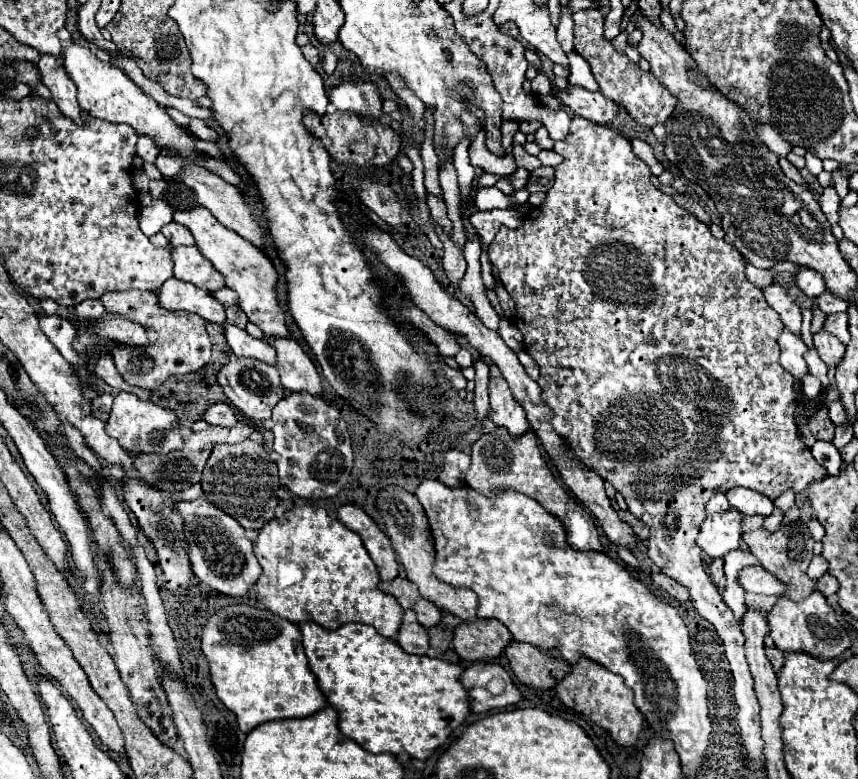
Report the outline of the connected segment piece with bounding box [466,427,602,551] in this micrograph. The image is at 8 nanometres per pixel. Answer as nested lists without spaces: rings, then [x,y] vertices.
[[[500,427],[484,433],[472,445],[472,465],[466,473],[466,485],[476,489],[478,493],[484,493],[486,497],[494,497],[496,493],[508,491],[508,489],[524,493],[524,495],[536,499],[548,513],[552,513],[556,519],[562,521],[562,525],[566,529],[566,541],[568,541],[568,545],[572,545],[572,549],[602,551],[600,535],[592,521],[590,511],[586,507],[582,507],[576,499],[572,499],[572,495],[556,483],[556,479],[542,455],[538,439],[530,431],[516,439],[510,437],[506,429],[500,429]]]

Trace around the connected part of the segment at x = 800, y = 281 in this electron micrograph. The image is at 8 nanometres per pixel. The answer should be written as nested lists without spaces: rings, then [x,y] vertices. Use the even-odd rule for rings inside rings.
[[[800,267],[800,273],[796,275],[796,285],[812,299],[826,291],[824,279],[820,277],[820,273],[816,273],[812,269],[804,269],[804,267]]]

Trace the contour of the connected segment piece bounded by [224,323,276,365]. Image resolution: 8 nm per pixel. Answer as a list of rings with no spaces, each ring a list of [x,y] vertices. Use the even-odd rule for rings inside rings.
[[[224,325],[226,331],[226,339],[230,349],[238,355],[238,357],[252,357],[258,361],[264,361],[268,365],[276,365],[276,349],[272,345],[268,345],[262,339],[254,339],[250,337],[244,329],[238,329],[234,325]]]

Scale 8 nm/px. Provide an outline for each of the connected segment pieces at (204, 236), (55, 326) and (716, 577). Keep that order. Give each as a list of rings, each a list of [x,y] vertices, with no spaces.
[[[204,207],[176,211],[174,221],[184,225],[194,235],[196,247],[200,249],[200,253],[224,275],[226,287],[230,287],[238,293],[240,307],[248,315],[250,323],[258,325],[264,331],[264,335],[268,335],[270,339],[290,337],[290,331],[286,327],[286,315],[280,309],[276,289],[274,289],[274,285],[278,281],[278,273],[276,273],[274,265],[270,263],[270,259],[258,247],[254,247],[250,241],[240,237],[236,231],[218,223],[216,217],[212,213],[208,213],[208,209],[204,209]]]
[[[38,313],[38,321],[40,321],[40,329],[44,331],[44,335],[50,339],[52,345],[56,345],[56,349],[60,351],[60,355],[70,363],[70,365],[78,365],[78,367],[86,367],[88,359],[80,353],[74,351],[72,341],[76,339],[76,327],[60,315],[46,315],[46,313]]]
[[[714,559],[714,561],[710,563],[712,581],[714,581],[716,585],[720,585],[720,587],[724,587],[724,569],[722,569],[722,565],[724,565],[724,559]]]

